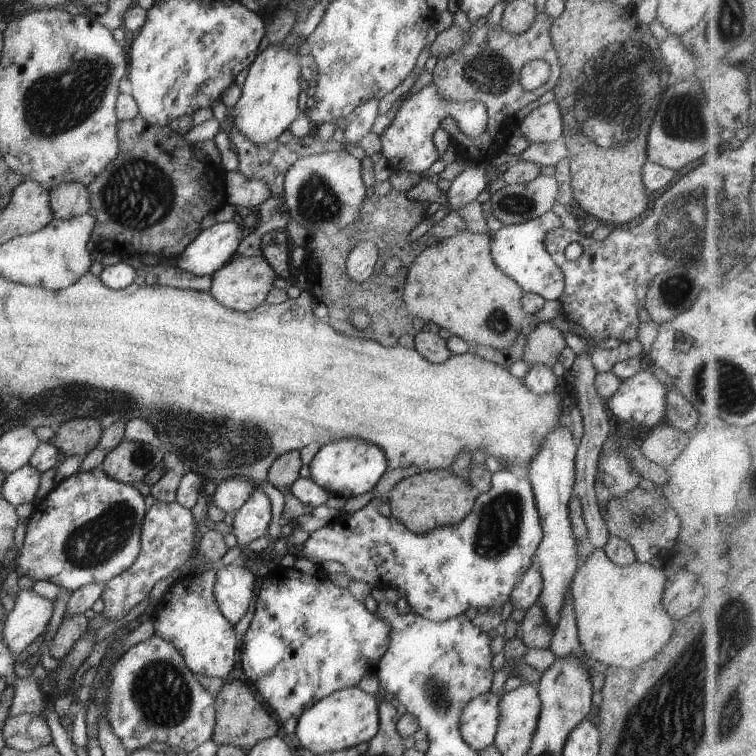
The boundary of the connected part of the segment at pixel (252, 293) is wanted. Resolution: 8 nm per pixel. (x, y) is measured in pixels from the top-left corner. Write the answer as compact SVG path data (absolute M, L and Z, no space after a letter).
M235 255L227 264L224 264L210 276L208 293L221 306L225 306L229 310L247 312L264 302L275 277L273 269L267 264L262 255Z

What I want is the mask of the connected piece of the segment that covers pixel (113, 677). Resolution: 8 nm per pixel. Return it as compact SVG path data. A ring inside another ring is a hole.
M153 634L123 652L110 666L107 680L105 722L127 752L159 742L188 753L211 738L215 724L214 698L197 682L181 653L160 636Z

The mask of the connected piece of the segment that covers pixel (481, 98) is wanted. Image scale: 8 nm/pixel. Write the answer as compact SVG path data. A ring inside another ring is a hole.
M544 13L537 14L533 23L519 35L503 31L501 26L483 24L479 28L467 28L464 46L454 54L438 59L432 69L430 84L437 88L443 100L451 103L474 101L482 103L486 109L486 128L475 138L465 136L457 129L453 118L447 116L441 120L441 128L448 132L451 144L463 150L463 159L468 163L487 162L502 152L509 134L516 127L515 112L541 95L554 88L560 74L560 65L556 51L550 40L552 18ZM534 59L542 59L550 65L550 76L547 81L534 90L527 91L519 83L523 64Z

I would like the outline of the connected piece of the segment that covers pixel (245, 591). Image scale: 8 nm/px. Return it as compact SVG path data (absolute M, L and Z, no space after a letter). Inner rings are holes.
M239 562L222 566L215 576L213 596L221 614L237 624L245 614L253 594L255 574Z

